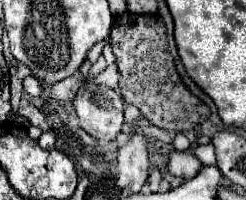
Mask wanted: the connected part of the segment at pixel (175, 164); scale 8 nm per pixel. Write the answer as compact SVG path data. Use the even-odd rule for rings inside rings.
M189 147L189 149L183 151L183 153L171 151L169 161L167 161L167 169L169 169L169 173L171 173L175 179L187 181L187 179L193 179L193 177L199 173L201 163L199 163L199 159L195 157L193 147Z

